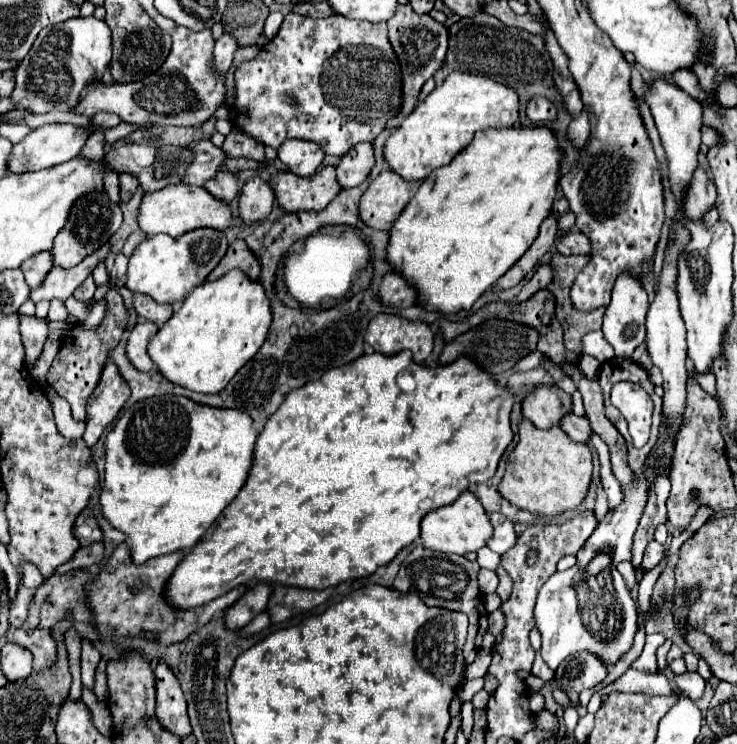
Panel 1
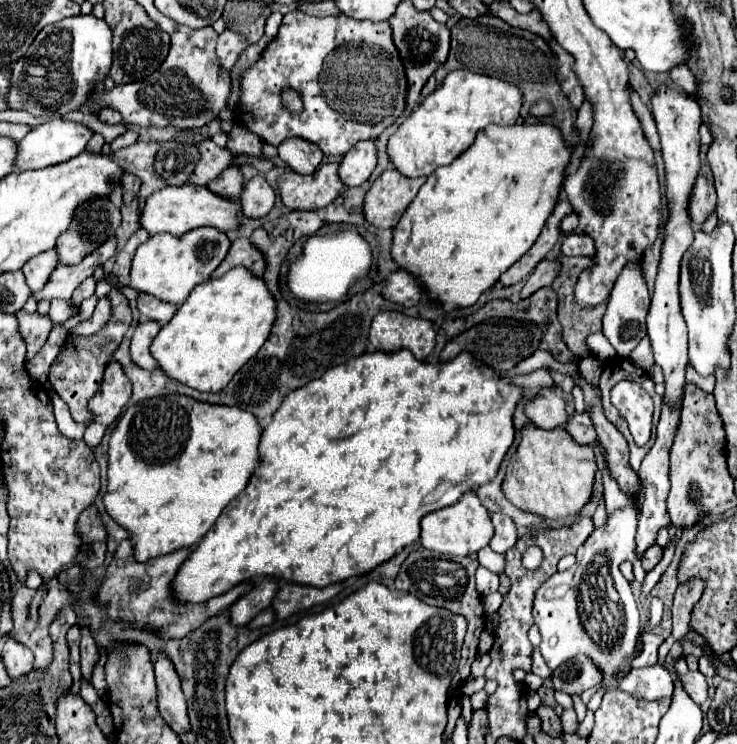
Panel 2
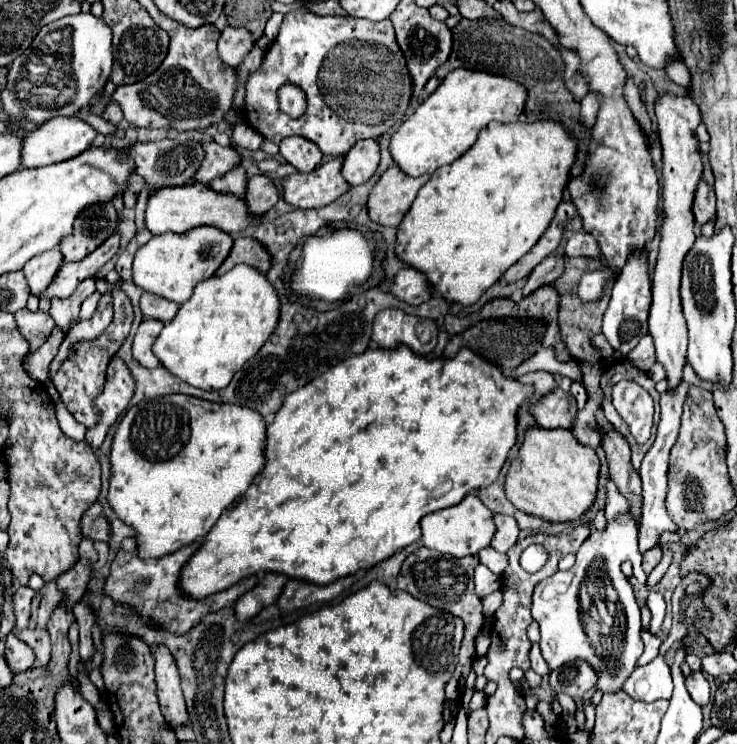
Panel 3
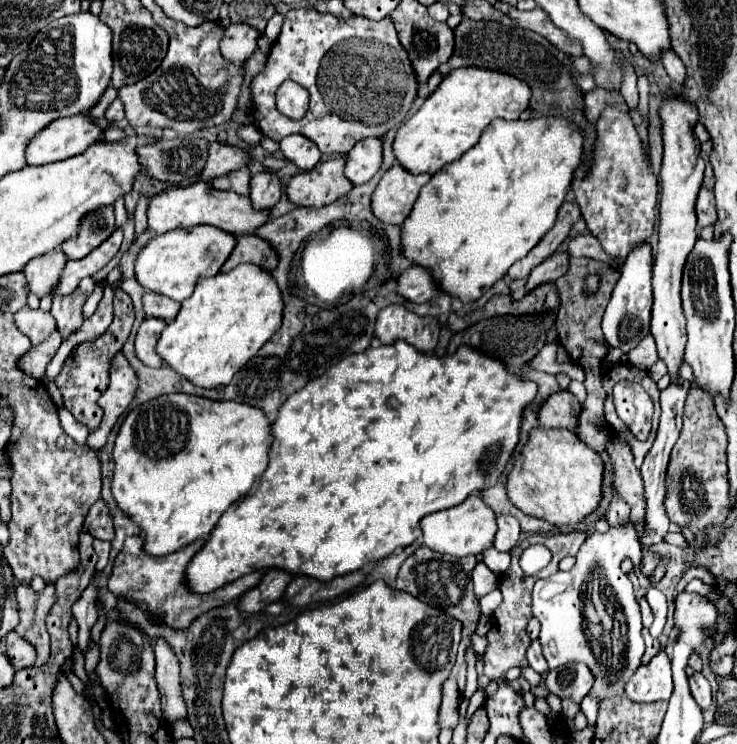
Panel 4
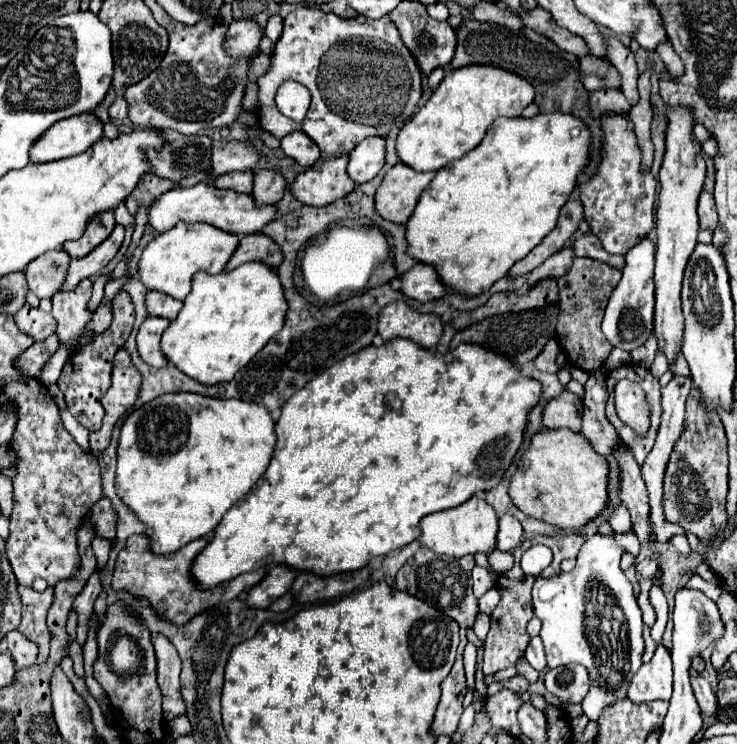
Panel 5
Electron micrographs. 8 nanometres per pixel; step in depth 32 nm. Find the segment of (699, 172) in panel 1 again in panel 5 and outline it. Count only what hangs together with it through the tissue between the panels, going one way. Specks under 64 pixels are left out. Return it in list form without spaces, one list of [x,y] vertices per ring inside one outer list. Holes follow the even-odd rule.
[[[706,190],[700,192],[700,200],[698,200],[698,218],[700,218],[700,228],[706,230],[714,230],[718,224],[718,214],[716,214],[716,206],[714,206],[714,196]]]

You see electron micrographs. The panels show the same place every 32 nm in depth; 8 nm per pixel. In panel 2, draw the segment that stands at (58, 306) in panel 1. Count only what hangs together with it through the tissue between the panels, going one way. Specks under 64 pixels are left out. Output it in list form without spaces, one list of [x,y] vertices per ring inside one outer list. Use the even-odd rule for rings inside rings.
[[[52,300],[52,306],[50,306],[48,316],[50,316],[54,322],[64,322],[64,320],[68,320],[70,316],[74,316],[74,310],[70,308],[70,300]]]

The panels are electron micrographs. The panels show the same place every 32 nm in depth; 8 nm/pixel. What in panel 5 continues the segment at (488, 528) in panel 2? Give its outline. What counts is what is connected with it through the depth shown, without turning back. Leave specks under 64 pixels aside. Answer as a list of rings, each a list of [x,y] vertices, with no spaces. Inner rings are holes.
[[[472,496],[464,504],[448,510],[440,510],[422,518],[422,546],[438,554],[448,554],[462,558],[464,554],[478,554],[490,552],[496,548],[496,534],[498,534],[498,516],[494,508],[480,496]]]

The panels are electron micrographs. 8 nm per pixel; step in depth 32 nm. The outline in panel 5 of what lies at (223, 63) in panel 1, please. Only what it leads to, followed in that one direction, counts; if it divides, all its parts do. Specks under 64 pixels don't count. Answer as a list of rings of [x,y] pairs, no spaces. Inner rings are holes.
[[[238,20],[228,26],[228,36],[224,38],[224,50],[236,58],[254,56],[258,52],[260,40],[262,40],[262,30],[256,22]]]

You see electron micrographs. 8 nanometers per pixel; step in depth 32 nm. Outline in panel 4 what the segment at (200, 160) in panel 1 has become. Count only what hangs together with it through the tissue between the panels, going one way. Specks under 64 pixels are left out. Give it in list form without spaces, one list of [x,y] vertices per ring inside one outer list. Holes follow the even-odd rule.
[[[210,142],[208,144],[208,162],[204,164],[204,170],[200,172],[202,182],[210,182],[216,176],[224,176],[226,172],[244,168],[248,164],[250,156],[240,150],[238,146],[230,144],[220,144],[220,142]]]

